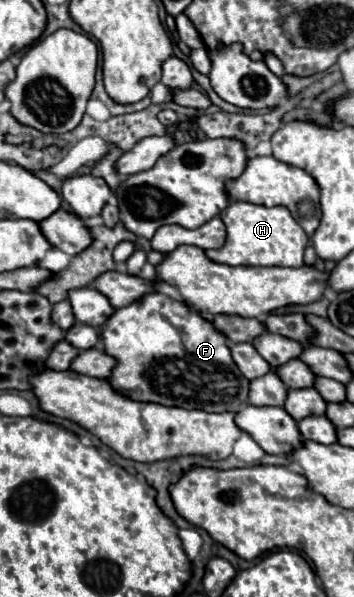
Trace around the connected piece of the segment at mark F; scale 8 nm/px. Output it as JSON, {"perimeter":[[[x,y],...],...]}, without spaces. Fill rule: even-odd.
{"perimeter":[[[161,292],[145,294],[131,306],[115,310],[107,324],[99,328],[99,336],[103,340],[105,352],[117,360],[117,366],[109,382],[115,390],[129,396],[131,400],[157,402],[163,406],[179,408],[197,408],[205,412],[239,412],[249,402],[249,380],[243,376],[243,372],[239,372],[237,364],[231,360],[231,350],[223,332],[219,332],[199,312],[191,312],[187,304],[173,300]]]}

